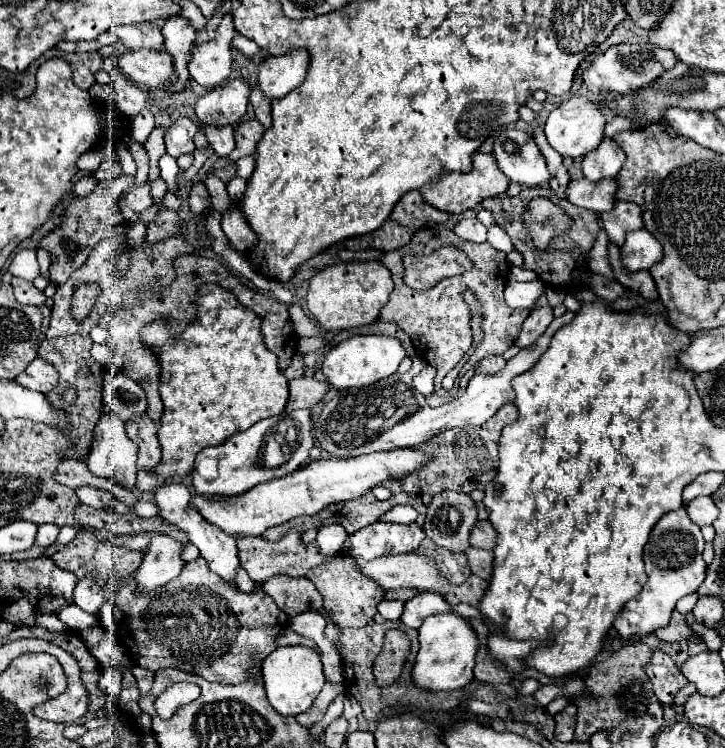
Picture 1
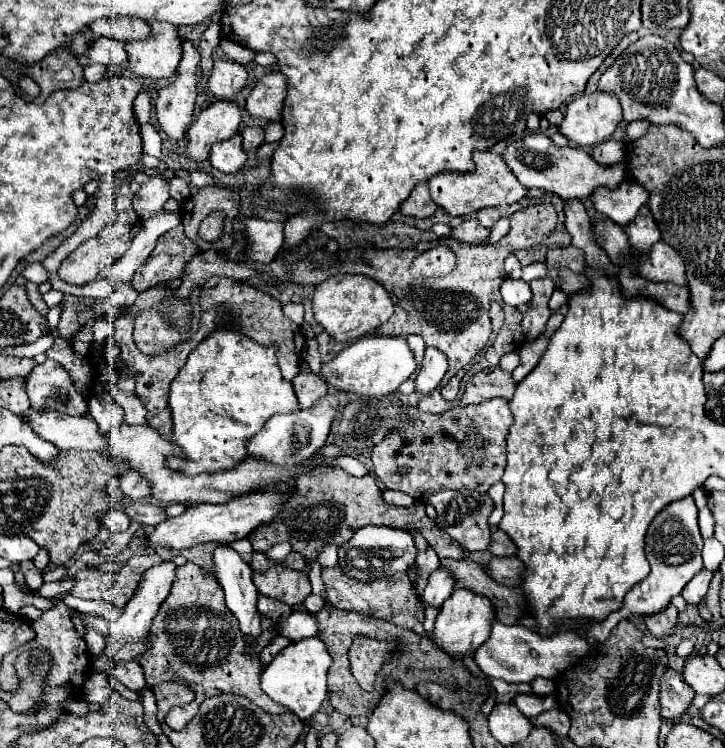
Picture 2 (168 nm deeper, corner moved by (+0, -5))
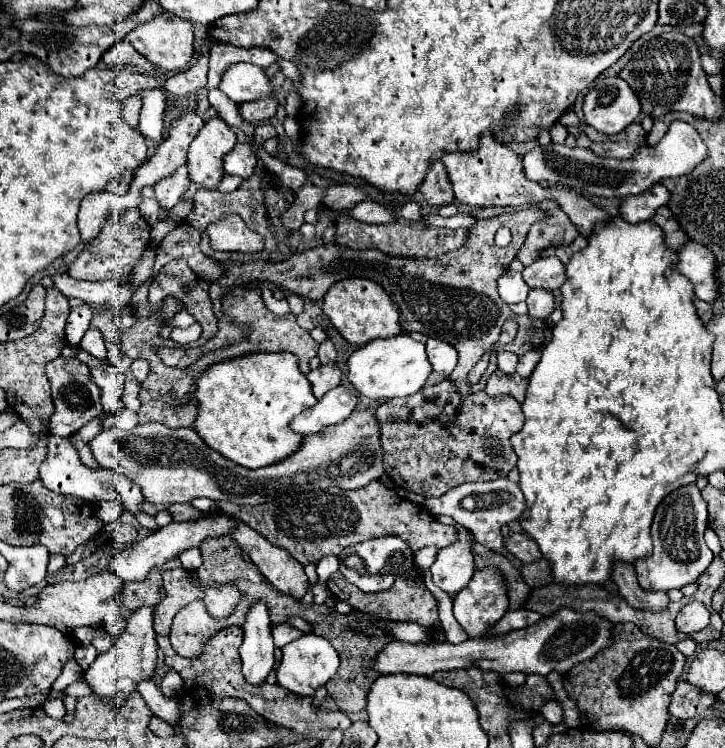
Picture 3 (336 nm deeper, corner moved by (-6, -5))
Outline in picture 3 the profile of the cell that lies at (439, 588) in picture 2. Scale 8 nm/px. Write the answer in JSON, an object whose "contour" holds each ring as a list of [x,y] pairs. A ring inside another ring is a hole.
{"contour":[[[436,516],[440,523],[446,525],[454,525],[458,539],[456,543],[448,545],[446,549],[440,549],[436,555],[436,561],[432,563],[430,571],[434,577],[434,583],[442,589],[448,591],[448,595],[456,595],[458,591],[462,591],[468,581],[472,579],[476,567],[474,567],[474,555],[472,555],[472,543],[476,539],[472,539],[472,535],[468,535],[468,531],[464,531],[464,527],[460,527],[458,523],[452,523],[449,516]]]}

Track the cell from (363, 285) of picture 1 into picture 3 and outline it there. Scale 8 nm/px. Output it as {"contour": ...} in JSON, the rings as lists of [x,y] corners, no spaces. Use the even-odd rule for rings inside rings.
{"contour":[[[354,277],[354,279],[342,279],[342,281],[334,283],[328,289],[328,293],[324,295],[322,309],[330,317],[332,325],[338,329],[338,333],[350,345],[356,345],[356,347],[362,347],[380,337],[388,339],[388,337],[394,337],[396,333],[402,333],[398,311],[396,311],[392,299],[384,291],[384,287],[380,287],[378,283],[374,283],[370,279]]]}

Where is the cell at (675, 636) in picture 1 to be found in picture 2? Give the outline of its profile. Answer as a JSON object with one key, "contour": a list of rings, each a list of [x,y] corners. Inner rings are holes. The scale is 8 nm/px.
{"contour":[[[668,605],[666,611],[652,615],[652,617],[646,617],[644,623],[654,637],[668,639],[670,635],[674,635],[674,631],[678,627],[678,609],[674,605]]]}

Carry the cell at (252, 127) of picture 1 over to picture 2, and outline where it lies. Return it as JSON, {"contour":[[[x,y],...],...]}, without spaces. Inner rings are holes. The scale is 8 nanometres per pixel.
{"contour":[[[246,127],[242,131],[242,137],[244,137],[244,151],[256,151],[262,143],[264,143],[264,129],[262,127]]]}

